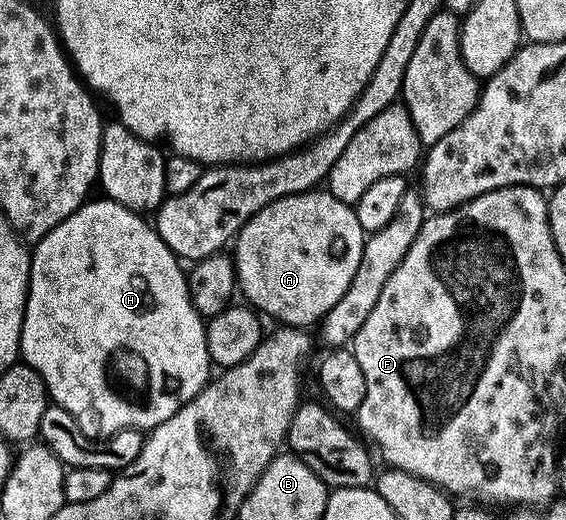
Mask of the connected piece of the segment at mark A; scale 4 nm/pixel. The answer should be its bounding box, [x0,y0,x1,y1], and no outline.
[231,189,367,328]

